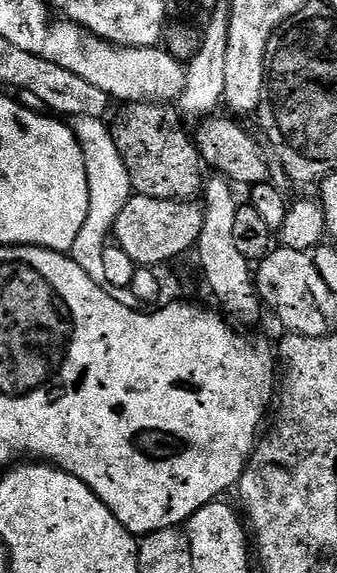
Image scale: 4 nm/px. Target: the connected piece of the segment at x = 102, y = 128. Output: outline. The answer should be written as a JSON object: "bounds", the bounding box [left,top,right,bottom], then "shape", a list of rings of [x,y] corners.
{"bounds":[69,116,134,286],"shape":[[[81,116],[72,121],[71,127],[85,152],[90,202],[84,227],[81,228],[80,235],[75,239],[69,254],[95,283],[105,286],[108,281],[105,277],[106,269],[103,263],[104,248],[109,245],[117,216],[120,215],[121,208],[125,208],[125,204],[133,197],[134,189],[123,152],[115,142],[110,125],[104,119]]]}

